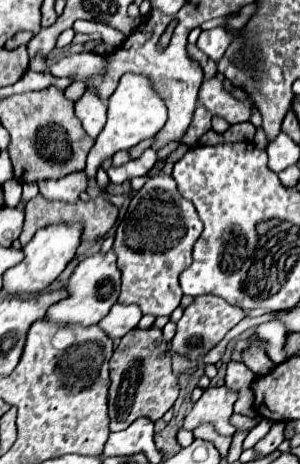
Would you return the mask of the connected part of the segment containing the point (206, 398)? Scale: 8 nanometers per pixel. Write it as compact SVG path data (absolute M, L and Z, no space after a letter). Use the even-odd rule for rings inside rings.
M213 386L203 392L203 396L195 402L193 410L187 414L183 428L195 430L201 424L213 424L213 428L221 436L233 436L236 428L231 425L229 418L233 414L233 406L237 393L227 390L226 386Z

